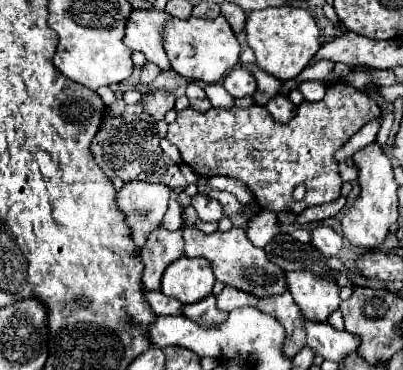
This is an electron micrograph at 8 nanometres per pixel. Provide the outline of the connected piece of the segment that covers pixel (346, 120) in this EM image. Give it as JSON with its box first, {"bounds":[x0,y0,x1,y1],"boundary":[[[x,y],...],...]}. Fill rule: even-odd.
{"bounds":[167,81,381,213],"boundary":[[[335,81],[327,87],[321,101],[303,101],[289,123],[273,123],[273,117],[261,105],[251,105],[247,109],[211,107],[205,113],[187,107],[179,111],[173,123],[169,123],[167,139],[177,145],[183,163],[199,177],[225,175],[239,179],[253,191],[261,209],[273,213],[301,213],[309,205],[323,205],[339,199],[341,177],[333,153],[365,123],[379,115],[381,109],[371,97]],[[297,185],[305,185],[307,189],[301,201],[295,201],[293,197]]]}

